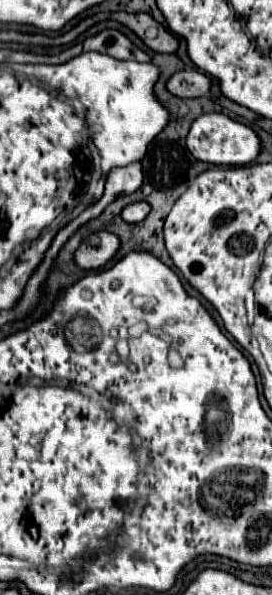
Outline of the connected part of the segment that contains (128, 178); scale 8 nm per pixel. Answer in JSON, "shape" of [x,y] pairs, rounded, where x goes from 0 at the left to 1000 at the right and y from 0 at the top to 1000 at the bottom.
{"shape":[[[515,272],[471,276],[463,282],[412,282],[397,289],[397,296],[390,296],[390,313],[382,313],[375,333],[353,336],[346,343],[331,343],[279,366],[324,373],[346,356],[360,356],[375,346],[397,346],[434,326],[485,326],[515,313],[522,313],[522,282],[515,282]]]}

